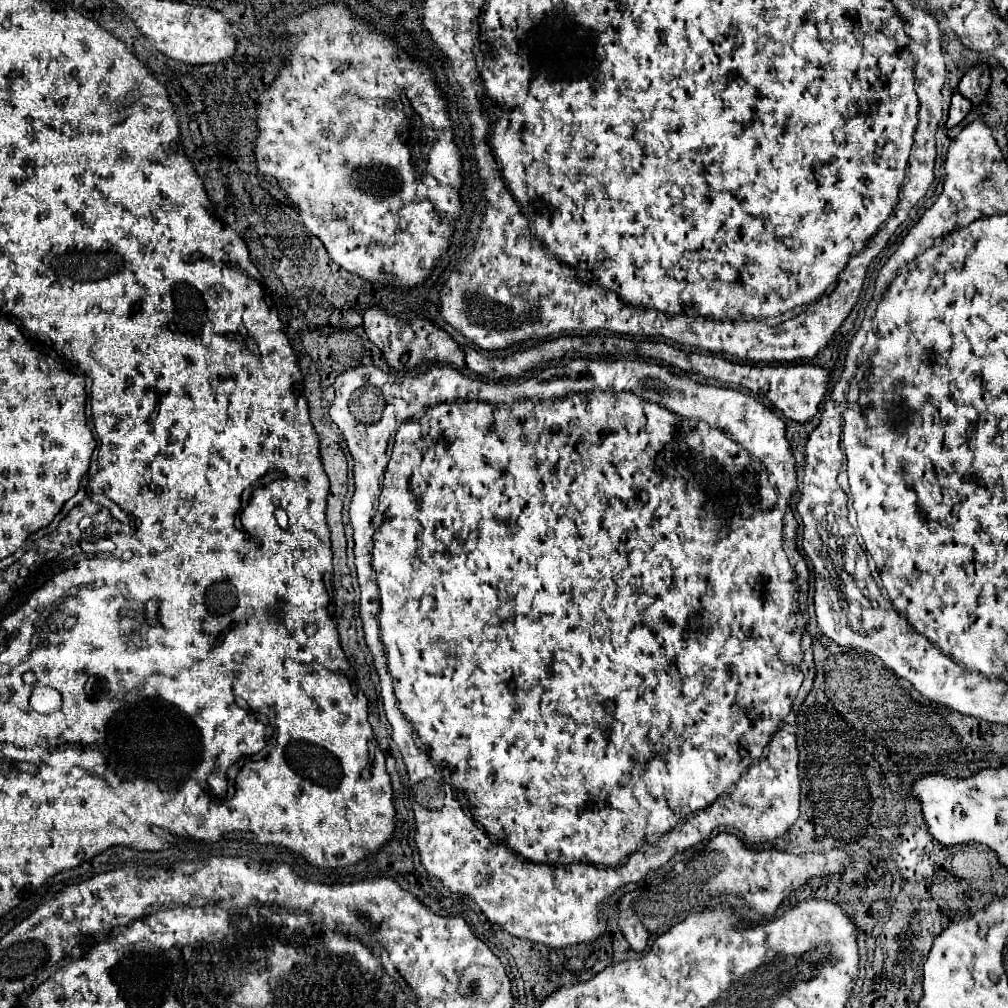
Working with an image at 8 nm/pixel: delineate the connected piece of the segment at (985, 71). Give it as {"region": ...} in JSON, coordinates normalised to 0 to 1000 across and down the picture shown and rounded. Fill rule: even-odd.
{"region":[[[970,62],[956,73],[956,77],[952,79],[950,91],[962,101],[966,101],[966,105],[970,105],[976,99],[980,87],[982,87],[982,67],[980,63]]]}

